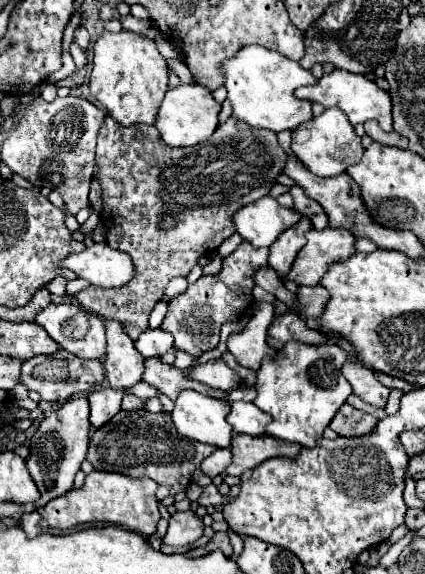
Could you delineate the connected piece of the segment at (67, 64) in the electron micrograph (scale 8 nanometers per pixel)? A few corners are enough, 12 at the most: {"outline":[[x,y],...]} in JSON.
{"outline":[[62,51],[62,67],[46,81],[54,83],[74,73],[74,61],[68,51]]}

